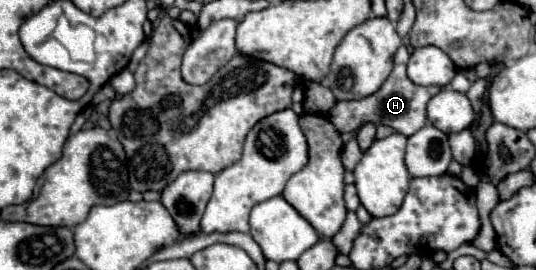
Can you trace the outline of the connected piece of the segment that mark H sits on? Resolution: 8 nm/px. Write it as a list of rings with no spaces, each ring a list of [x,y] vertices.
[[[400,46],[394,56],[394,70],[378,92],[362,100],[342,100],[342,102],[336,102],[334,108],[330,108],[328,112],[330,122],[340,134],[348,134],[348,132],[352,134],[364,124],[374,124],[374,126],[390,126],[404,136],[412,136],[416,130],[420,130],[426,124],[426,104],[442,88],[440,86],[416,86],[414,82],[410,82],[406,76],[408,56],[410,54],[406,46]]]

